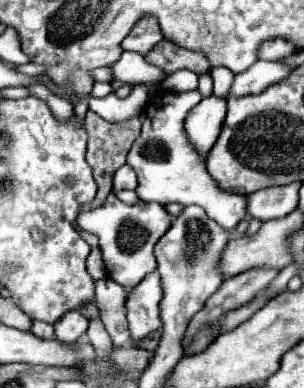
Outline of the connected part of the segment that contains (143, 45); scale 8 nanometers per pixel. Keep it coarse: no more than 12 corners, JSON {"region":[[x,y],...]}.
{"region":[[144,16],[122,48],[146,56],[162,32],[154,16]]}

